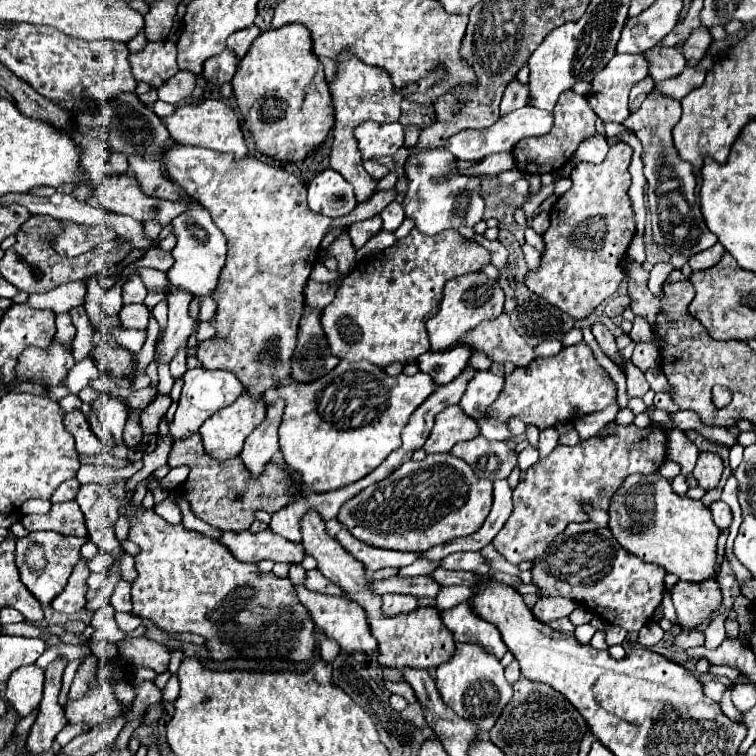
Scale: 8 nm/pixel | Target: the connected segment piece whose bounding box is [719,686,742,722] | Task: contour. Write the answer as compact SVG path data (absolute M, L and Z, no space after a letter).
M728 686L724 692L721 702L719 703L722 712L734 722L740 722L742 713L735 708L731 701L732 686Z

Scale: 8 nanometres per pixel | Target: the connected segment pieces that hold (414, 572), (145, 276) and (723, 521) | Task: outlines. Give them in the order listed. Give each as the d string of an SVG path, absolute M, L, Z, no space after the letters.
M419 559L413 564L399 569L398 574L404 577L414 577L419 575L430 575L435 568L440 566L440 561L431 562L429 560Z
M139 268L139 276L141 276L141 280L143 280L143 284L145 284L147 290L167 294L169 280L167 280L167 274L165 272L155 270L155 268Z
M717 500L717 502L713 502L713 504L709 506L709 510L711 510L711 514L713 514L713 522L715 522L719 528L727 528L727 526L731 524L731 510L729 510L729 506L727 506L725 502Z

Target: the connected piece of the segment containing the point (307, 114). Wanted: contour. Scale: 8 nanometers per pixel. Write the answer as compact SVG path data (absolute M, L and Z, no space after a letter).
M301 24L263 32L241 58L231 86L253 142L265 156L281 162L305 160L333 128L333 106L323 64L311 52L309 32Z

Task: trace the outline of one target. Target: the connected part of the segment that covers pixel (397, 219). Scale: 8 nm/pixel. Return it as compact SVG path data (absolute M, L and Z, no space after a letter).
M393 200L393 202L381 212L381 218L383 218L383 228L389 230L389 232L395 232L395 230L401 226L403 218L405 218L401 204L399 204L397 200Z

